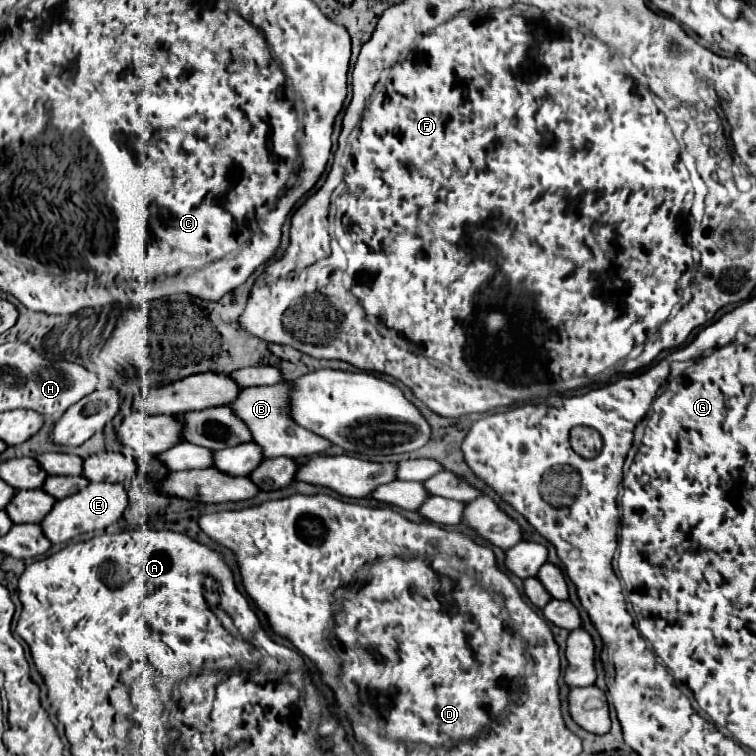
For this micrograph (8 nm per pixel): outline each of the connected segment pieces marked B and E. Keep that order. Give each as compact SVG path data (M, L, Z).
M282 382L274 386L260 386L260 388L246 388L240 390L236 400L230 402L230 408L234 416L238 416L250 430L254 442L260 446L264 458L276 458L276 456L286 456L286 458L306 458L324 452L330 444L324 438L318 438L310 430L302 430L296 422L290 422L286 414L282 414Z
M108 482L88 484L78 494L68 496L64 500L56 500L50 514L46 514L44 520L40 522L40 528L44 536L50 538L52 544L64 544L78 534L102 530L114 524L124 514L126 506L128 506L128 498L126 498L126 488L122 484L108 484Z

